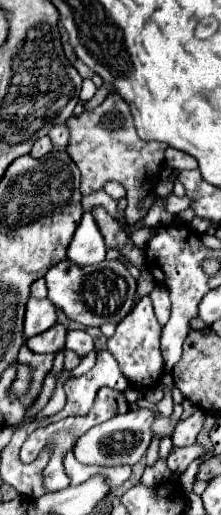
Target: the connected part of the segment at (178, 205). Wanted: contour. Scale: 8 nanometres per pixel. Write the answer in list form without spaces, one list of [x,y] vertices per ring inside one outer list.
[[[175,194],[167,196],[167,210],[169,210],[169,212],[179,214],[181,210],[187,210],[187,208],[191,208],[191,200],[189,200],[187,196],[183,196],[183,198],[179,198],[179,196],[175,196]]]

